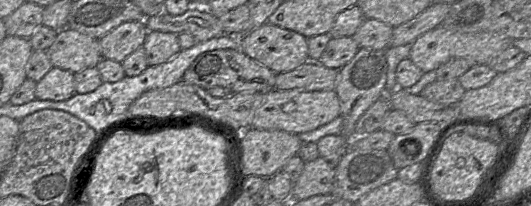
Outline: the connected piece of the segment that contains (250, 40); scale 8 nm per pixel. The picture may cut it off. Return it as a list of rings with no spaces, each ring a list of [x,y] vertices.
[[[263,23],[240,37],[240,49],[276,74],[309,61],[308,38],[290,29]]]

